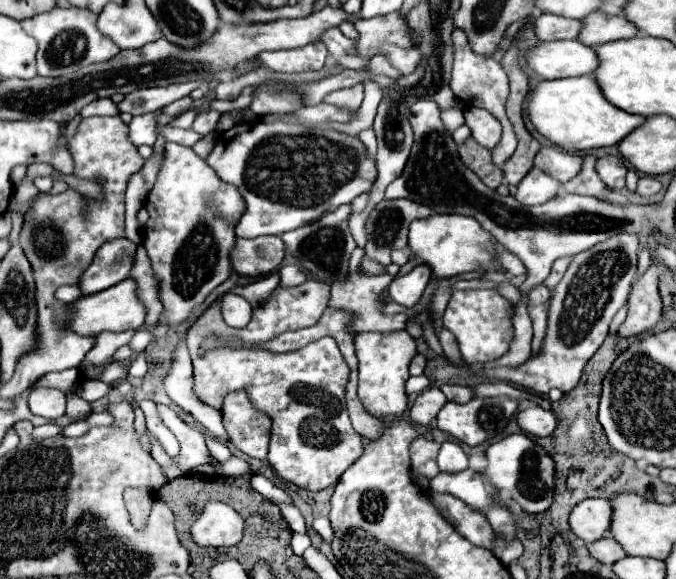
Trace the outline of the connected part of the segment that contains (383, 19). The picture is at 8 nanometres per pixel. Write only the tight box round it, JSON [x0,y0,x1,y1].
[358,12,416,74]

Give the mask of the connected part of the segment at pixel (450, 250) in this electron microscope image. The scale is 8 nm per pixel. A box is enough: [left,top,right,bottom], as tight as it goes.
[408,214,496,278]

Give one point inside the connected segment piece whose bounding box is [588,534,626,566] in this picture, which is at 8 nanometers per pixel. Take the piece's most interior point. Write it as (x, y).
(607, 551)

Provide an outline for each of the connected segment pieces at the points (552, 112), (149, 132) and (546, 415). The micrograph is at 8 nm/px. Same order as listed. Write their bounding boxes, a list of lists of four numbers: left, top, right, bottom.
[[528,76,646,150],[128,110,162,146],[518,406,556,436]]

